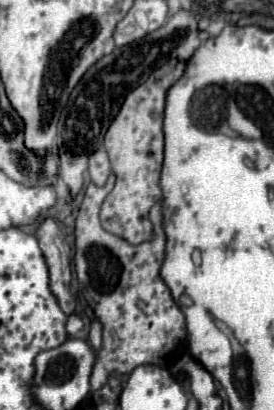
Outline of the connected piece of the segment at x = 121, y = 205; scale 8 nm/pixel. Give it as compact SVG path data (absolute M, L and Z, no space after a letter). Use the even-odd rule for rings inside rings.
M168 59L160 69L156 69L146 83L138 85L130 95L126 95L118 115L110 123L104 135L104 147L110 157L112 173L116 175L116 185L106 197L100 219L102 227L136 245L148 241L152 237L152 225L148 221L150 207L162 199L162 191L158 185L160 167L162 167L162 113L164 113L164 97L172 83L176 83L184 73L184 61Z

